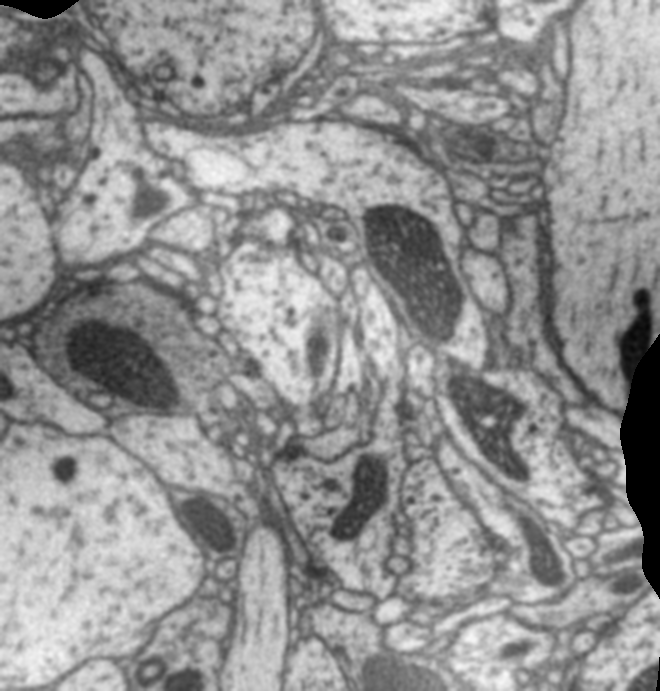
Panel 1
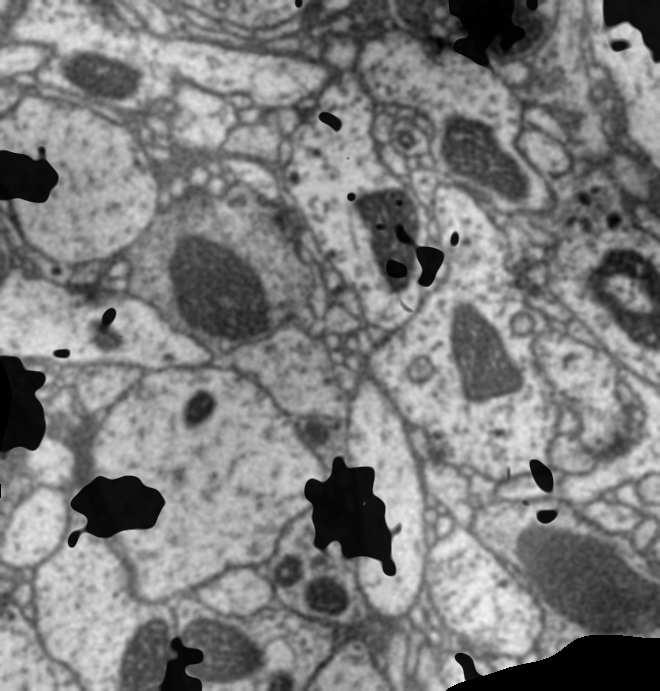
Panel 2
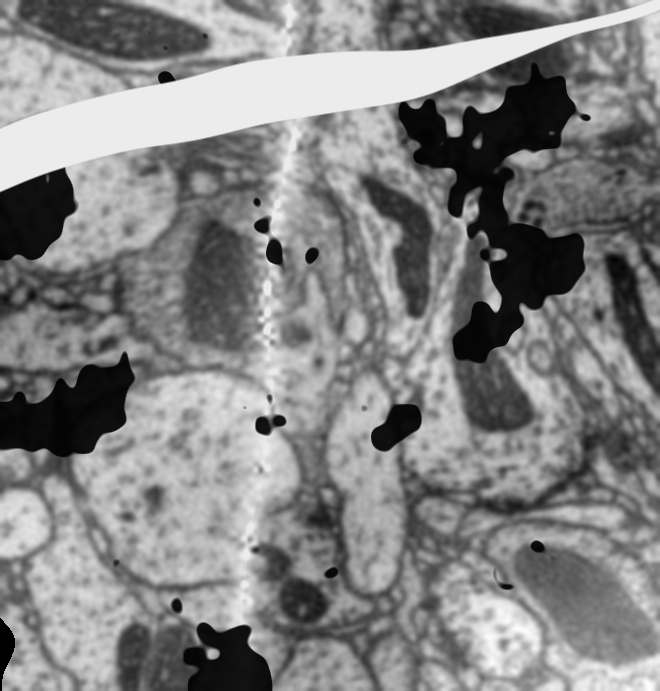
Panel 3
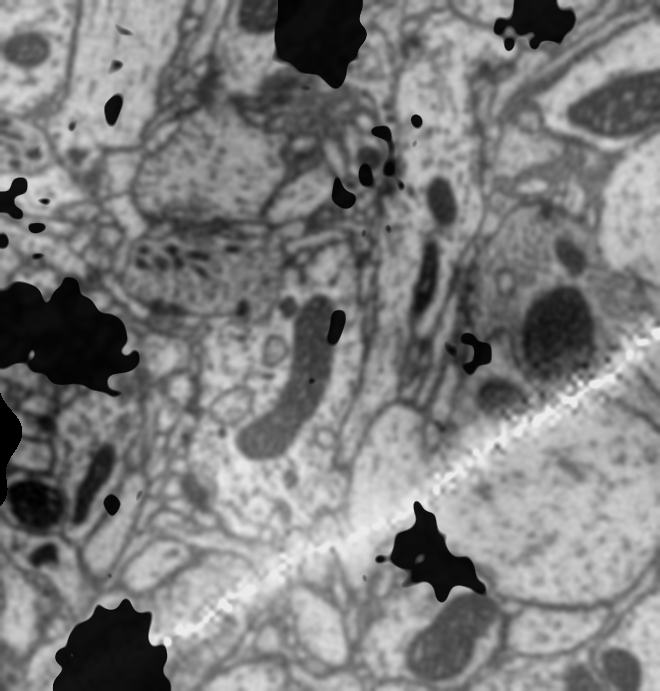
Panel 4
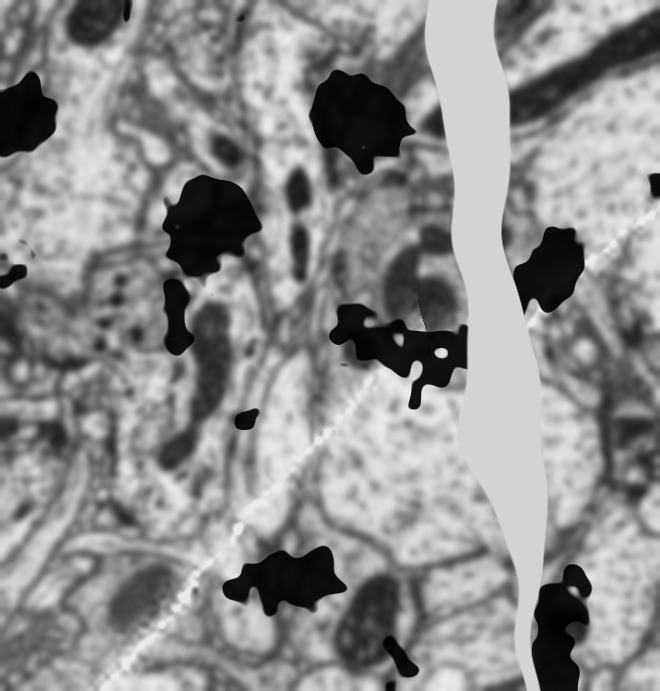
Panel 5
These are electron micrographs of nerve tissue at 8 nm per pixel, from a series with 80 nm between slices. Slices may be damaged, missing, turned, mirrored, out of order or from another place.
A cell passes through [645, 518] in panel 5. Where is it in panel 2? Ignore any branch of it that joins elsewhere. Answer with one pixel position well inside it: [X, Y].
[38, 526]

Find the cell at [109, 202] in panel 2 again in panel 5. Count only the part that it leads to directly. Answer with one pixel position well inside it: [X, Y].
[598, 165]

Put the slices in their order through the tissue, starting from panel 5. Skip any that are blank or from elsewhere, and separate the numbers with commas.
5, 4, 3, 2, 1

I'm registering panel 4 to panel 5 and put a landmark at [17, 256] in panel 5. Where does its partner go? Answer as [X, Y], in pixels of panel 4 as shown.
[148, 215]

